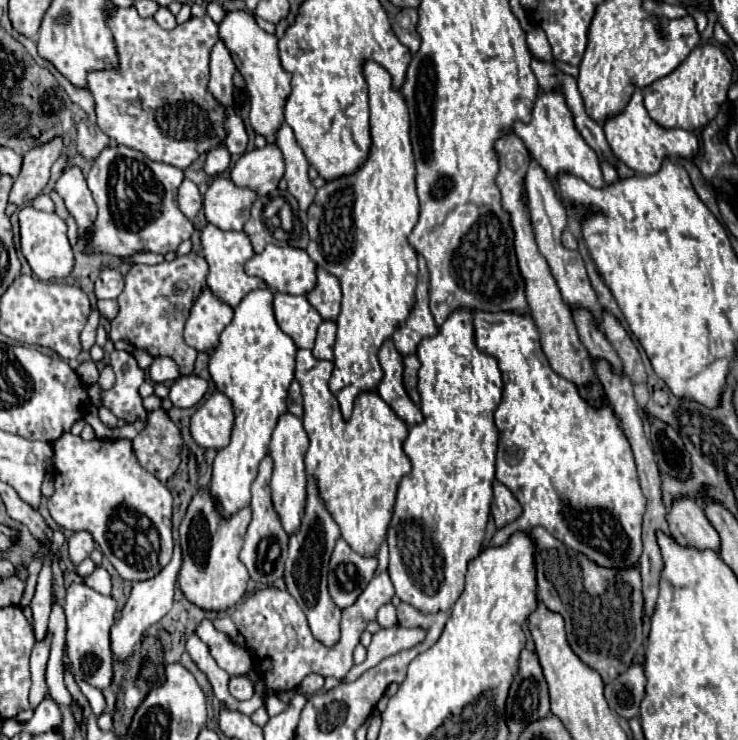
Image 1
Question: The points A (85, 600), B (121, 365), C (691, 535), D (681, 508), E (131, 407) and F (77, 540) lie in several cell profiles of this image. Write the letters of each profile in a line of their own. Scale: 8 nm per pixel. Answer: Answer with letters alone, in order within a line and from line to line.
A
B E
C D
F

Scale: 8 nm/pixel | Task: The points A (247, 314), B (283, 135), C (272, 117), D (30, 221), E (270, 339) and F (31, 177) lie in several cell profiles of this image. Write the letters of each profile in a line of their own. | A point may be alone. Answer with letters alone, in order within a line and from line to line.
A E
B
C
D
F

